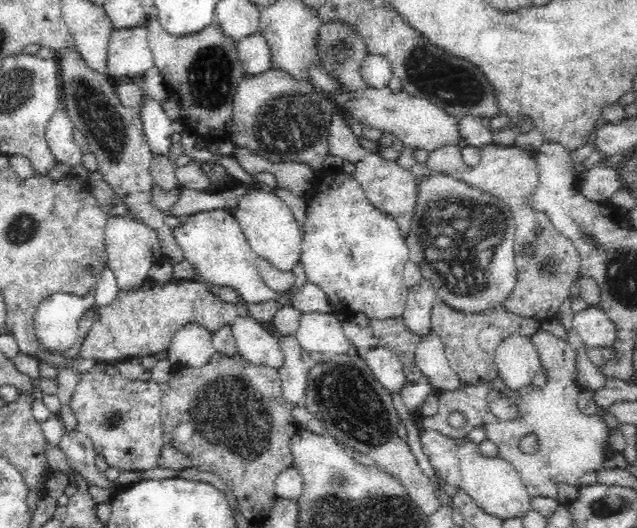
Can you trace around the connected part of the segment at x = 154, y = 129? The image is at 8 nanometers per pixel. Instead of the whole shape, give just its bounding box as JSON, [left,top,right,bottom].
[141,91,261,185]

